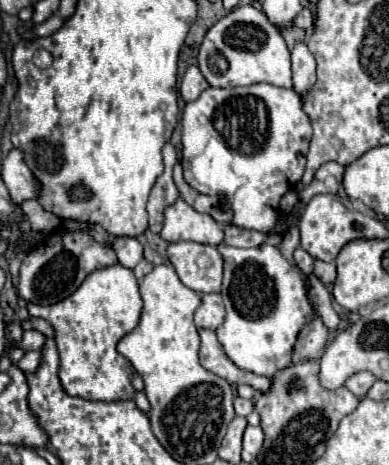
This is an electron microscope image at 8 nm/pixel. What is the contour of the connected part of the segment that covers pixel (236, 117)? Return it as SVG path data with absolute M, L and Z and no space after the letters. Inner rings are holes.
M254 83L248 87L216 89L208 87L196 101L186 103L182 113L182 169L188 185L198 193L212 195L212 189L200 185L192 171L190 161L198 157L212 137L222 139L232 149L232 169L236 175L246 177L246 183L230 197L232 225L260 231L264 235L274 233L280 219L280 199L286 191L304 175L306 149L310 143L310 119L302 109L302 97L294 89L282 89L270 83ZM218 107L218 119L226 119L226 129L220 133L214 127Z

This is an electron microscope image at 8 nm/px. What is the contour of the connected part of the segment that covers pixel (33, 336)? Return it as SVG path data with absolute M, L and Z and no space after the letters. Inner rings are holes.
M28 329L24 331L22 335L22 341L20 341L20 347L26 349L26 351L32 351L32 349L42 349L46 337L42 333L38 333L36 329Z

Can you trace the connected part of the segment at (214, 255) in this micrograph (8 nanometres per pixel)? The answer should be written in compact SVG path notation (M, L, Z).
M170 243L168 261L176 269L180 281L196 293L216 293L222 285L222 255L212 245L202 243Z

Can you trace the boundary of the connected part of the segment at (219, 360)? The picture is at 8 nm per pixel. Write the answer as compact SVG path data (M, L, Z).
M198 329L202 345L200 345L200 363L204 369L208 369L210 373L226 379L232 385L242 385L248 383L258 391L268 391L270 389L270 379L268 377L260 377L254 373L248 373L240 367L236 367L224 353L220 341L216 339L216 333L212 329Z

